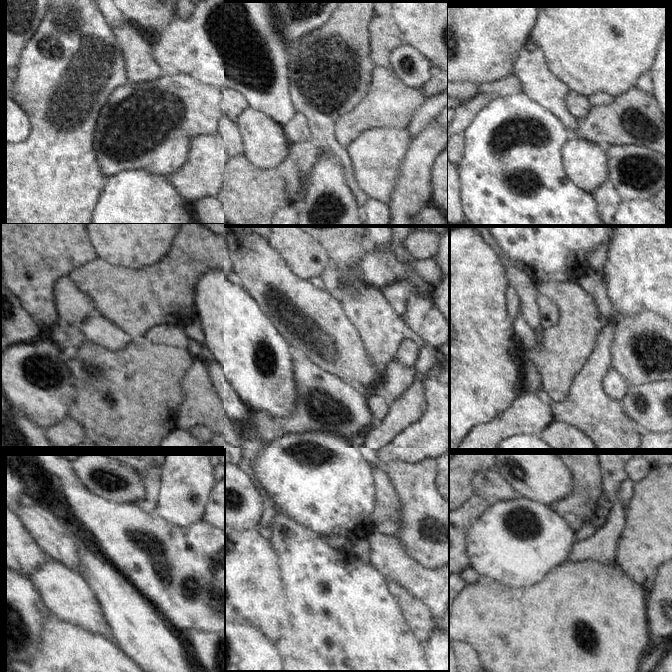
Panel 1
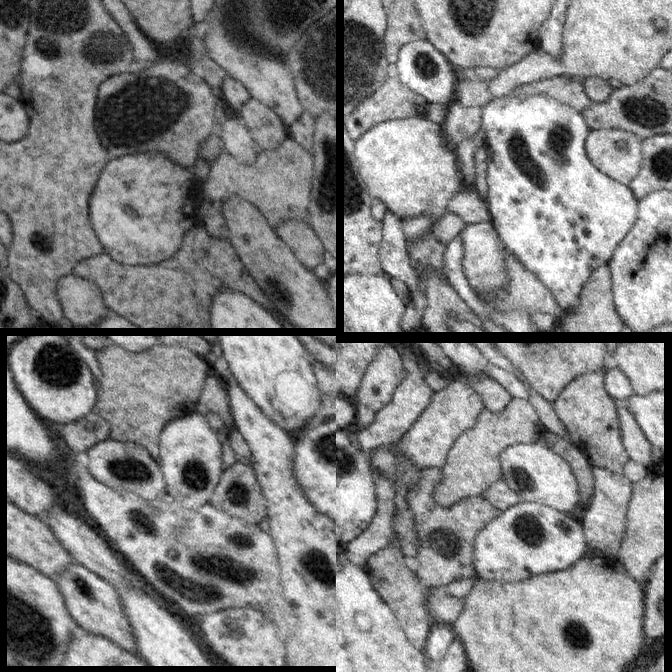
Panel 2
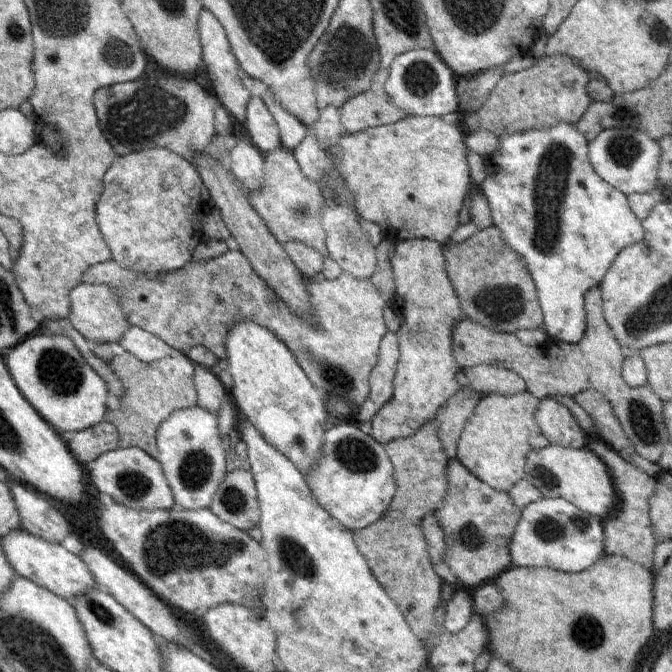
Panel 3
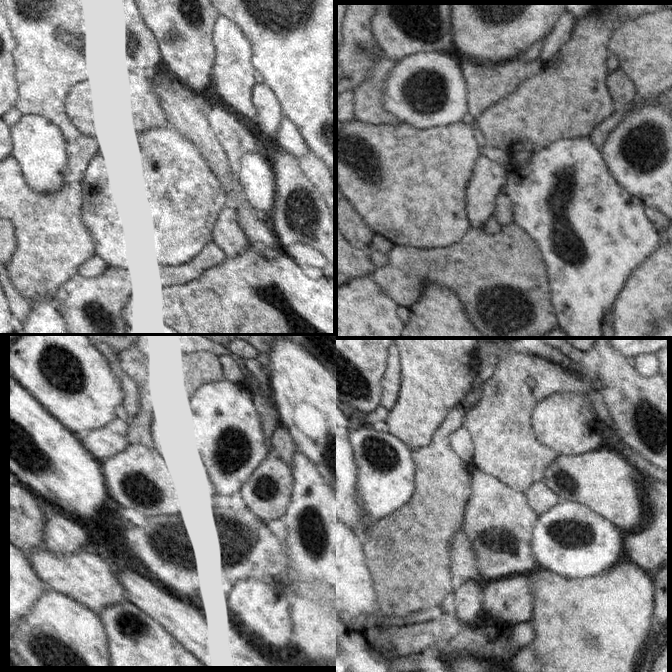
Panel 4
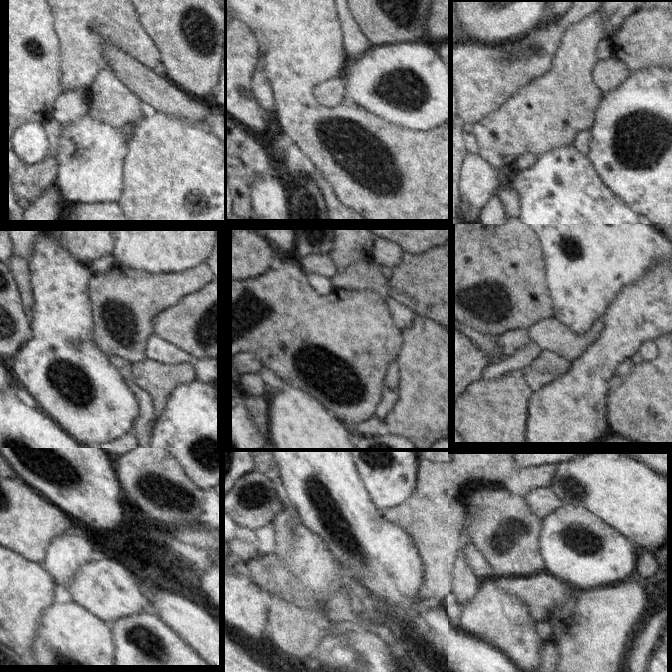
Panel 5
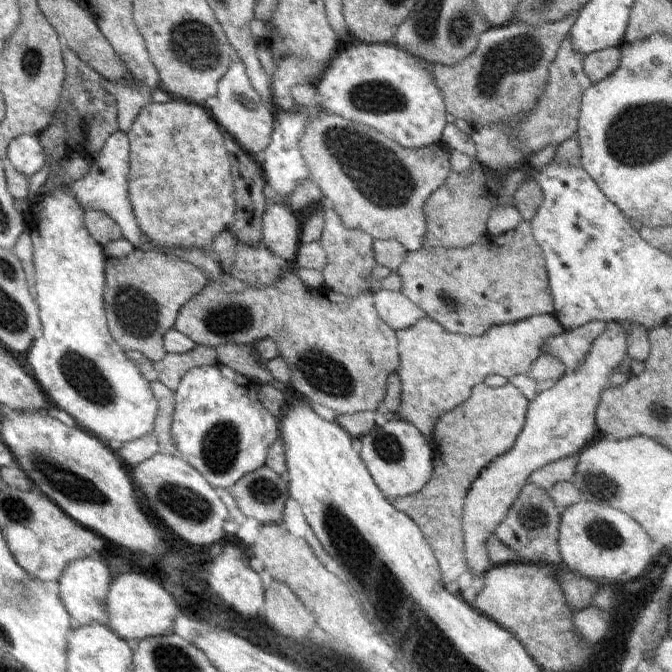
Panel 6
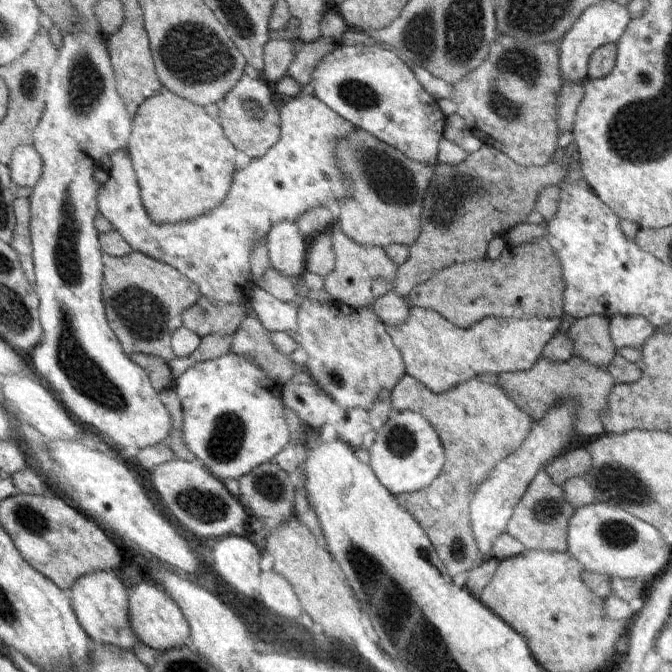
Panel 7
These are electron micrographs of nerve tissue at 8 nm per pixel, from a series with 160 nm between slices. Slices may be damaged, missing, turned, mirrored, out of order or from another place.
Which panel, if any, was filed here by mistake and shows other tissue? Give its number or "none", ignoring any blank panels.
none

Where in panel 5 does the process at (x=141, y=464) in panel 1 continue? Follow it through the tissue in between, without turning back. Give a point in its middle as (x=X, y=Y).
(x=158, y=381)

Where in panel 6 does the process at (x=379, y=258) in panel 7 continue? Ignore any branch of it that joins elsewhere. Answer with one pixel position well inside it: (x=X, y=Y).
(x=350, y=259)

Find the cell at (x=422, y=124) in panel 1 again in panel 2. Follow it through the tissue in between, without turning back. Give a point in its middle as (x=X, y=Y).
(x=621, y=33)

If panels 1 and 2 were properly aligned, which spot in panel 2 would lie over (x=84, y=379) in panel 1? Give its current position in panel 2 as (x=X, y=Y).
(x=90, y=375)

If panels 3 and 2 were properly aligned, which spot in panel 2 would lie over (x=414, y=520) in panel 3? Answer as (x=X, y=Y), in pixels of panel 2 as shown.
(x=406, y=526)

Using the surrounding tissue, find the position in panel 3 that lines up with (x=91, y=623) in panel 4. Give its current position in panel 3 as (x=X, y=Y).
(x=89, y=628)

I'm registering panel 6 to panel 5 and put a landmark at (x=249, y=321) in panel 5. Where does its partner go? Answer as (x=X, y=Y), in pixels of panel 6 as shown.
(x=242, y=315)

